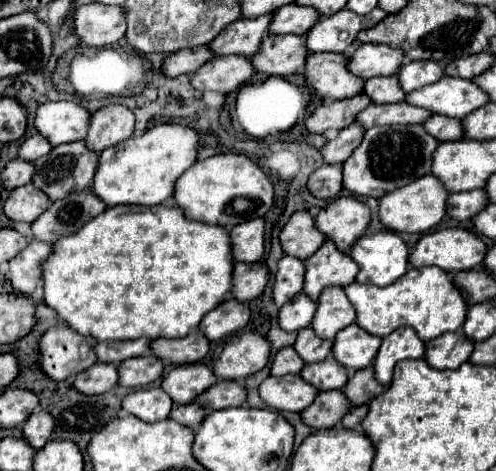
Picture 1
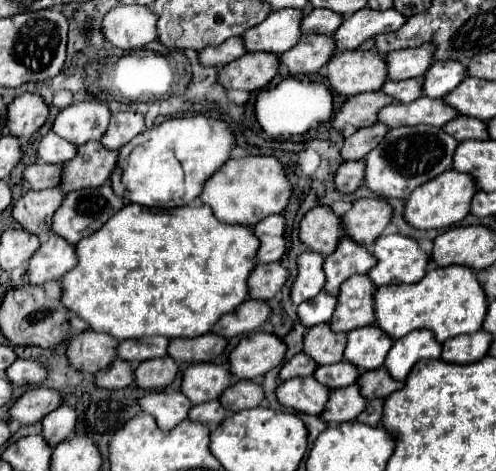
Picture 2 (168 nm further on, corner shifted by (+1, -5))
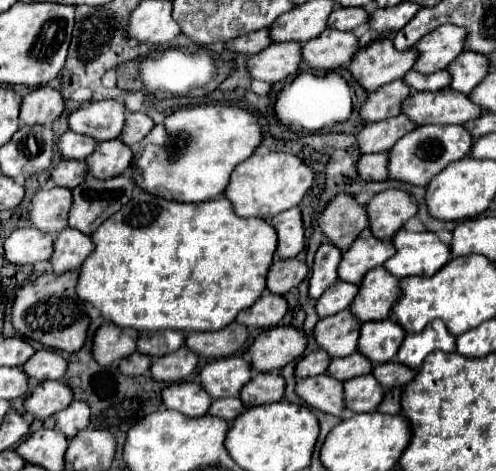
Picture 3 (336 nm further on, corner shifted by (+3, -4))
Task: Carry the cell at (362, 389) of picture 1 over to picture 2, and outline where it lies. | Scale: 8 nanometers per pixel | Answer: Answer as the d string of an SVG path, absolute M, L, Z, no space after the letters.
M380 367L380 369L374 369L374 371L362 371L358 385L360 385L362 397L372 401L372 399L388 397L390 393L400 389L404 383L392 381L392 377L388 377L388 371L384 367Z

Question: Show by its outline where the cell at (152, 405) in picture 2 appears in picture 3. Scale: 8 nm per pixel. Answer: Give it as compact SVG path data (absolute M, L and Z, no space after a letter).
M176 382L162 392L162 400L170 410L192 418L204 416L212 404L212 398L198 382Z

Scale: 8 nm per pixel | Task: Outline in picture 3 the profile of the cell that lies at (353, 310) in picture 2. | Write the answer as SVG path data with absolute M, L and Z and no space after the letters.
M384 266L372 268L360 282L360 292L352 300L350 310L362 322L384 320L390 316L392 306L400 300L402 290L398 290L398 278L392 276Z

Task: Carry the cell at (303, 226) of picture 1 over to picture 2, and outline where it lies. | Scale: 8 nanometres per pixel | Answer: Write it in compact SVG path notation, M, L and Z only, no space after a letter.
M324 205L314 207L302 217L298 237L310 251L326 257L336 249L334 237L336 237L336 243L340 237L344 237L340 229L340 217L330 213L328 207Z

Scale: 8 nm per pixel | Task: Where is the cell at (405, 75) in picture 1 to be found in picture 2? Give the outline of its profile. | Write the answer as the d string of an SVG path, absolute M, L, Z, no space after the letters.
M436 61L424 73L422 95L440 99L446 93L450 93L464 77L466 77L466 69L460 61Z

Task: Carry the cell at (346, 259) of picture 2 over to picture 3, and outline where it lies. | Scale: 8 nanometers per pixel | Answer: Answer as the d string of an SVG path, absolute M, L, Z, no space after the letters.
M370 228L362 230L360 236L356 238L356 242L344 252L342 264L338 266L340 280L350 280L354 284L360 284L360 280L366 276L368 270L372 270L374 266L384 264L390 256L394 256L396 248L392 242L382 242L382 240L374 240L374 234Z

